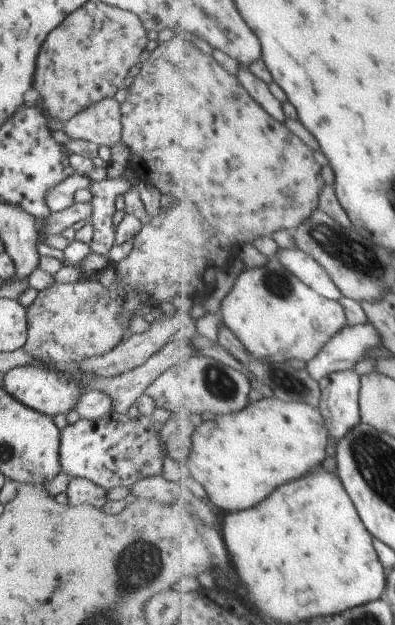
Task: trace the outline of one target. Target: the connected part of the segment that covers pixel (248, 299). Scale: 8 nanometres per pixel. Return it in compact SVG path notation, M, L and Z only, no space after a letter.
M278 256L269 258L268 266L244 270L233 290L222 301L218 318L238 334L246 348L262 362L304 360L307 364L348 326L346 310L306 284L288 270Z

